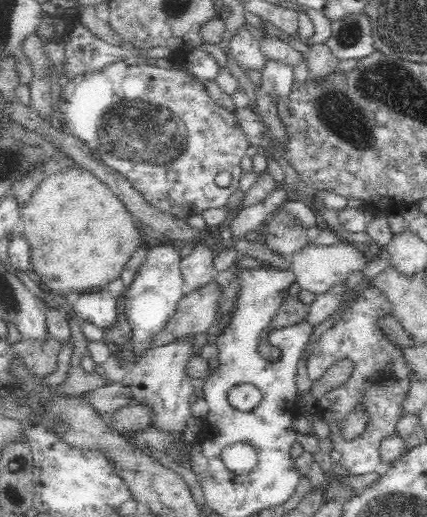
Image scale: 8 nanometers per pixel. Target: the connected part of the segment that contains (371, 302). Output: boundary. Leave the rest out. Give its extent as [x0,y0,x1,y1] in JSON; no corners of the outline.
[307,288,410,475]

